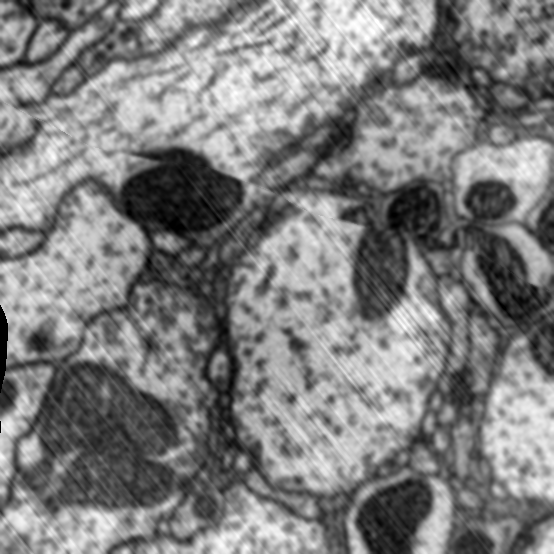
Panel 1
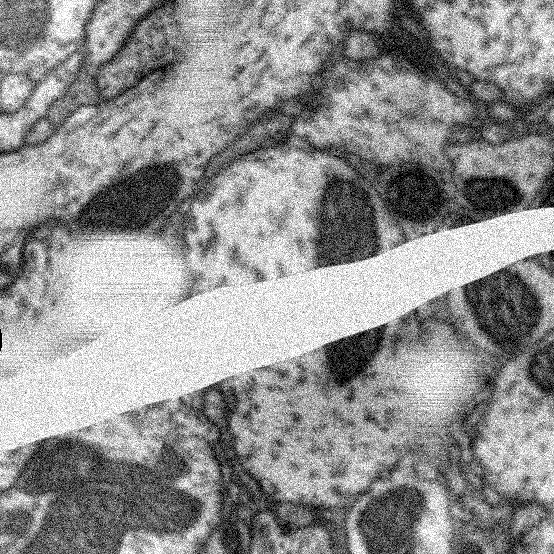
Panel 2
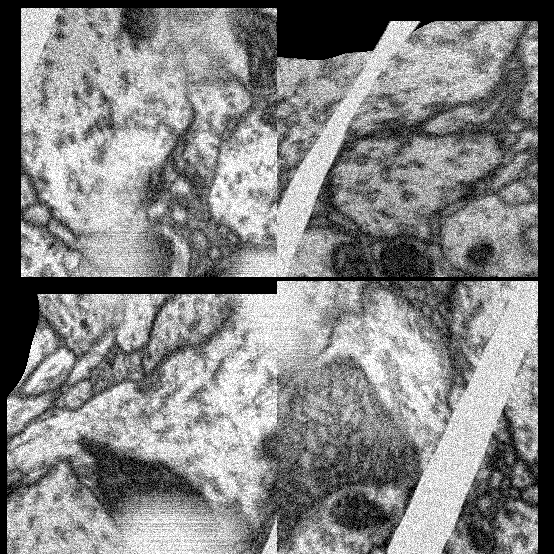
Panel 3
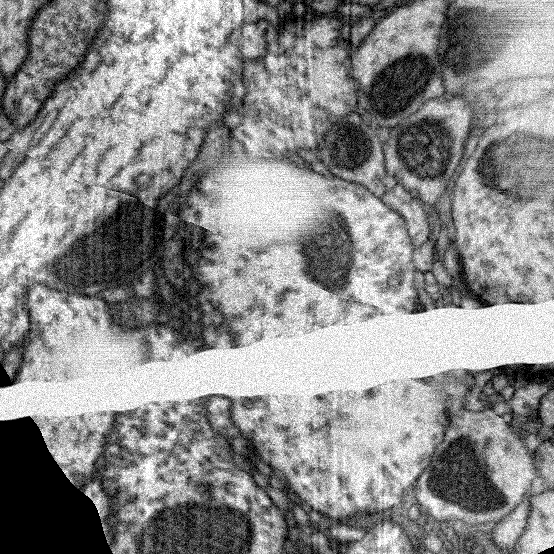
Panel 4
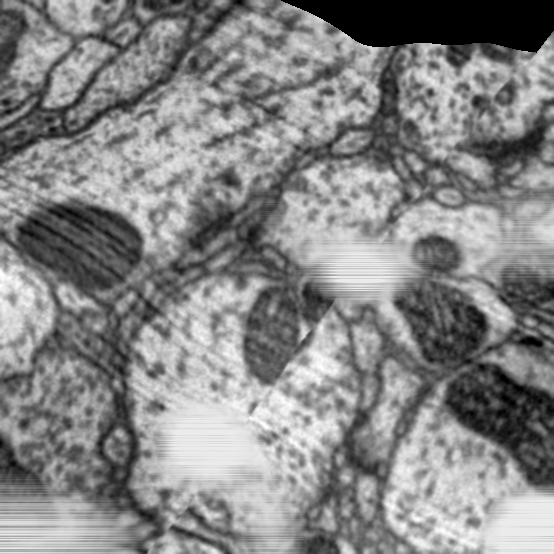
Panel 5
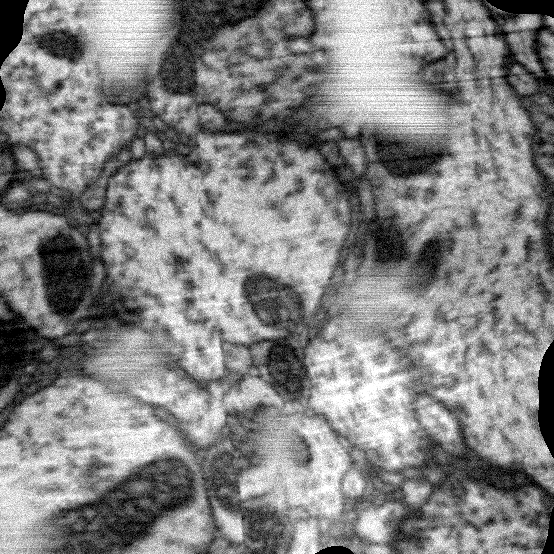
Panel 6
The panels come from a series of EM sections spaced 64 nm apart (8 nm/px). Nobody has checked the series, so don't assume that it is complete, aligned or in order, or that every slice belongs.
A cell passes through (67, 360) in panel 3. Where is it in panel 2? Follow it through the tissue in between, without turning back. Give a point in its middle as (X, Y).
(16, 90)

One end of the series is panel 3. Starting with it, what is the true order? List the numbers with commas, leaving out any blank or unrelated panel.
3, 6, 5, 1, 2, 4

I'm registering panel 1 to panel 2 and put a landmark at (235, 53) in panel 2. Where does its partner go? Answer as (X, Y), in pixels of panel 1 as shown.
(281, 27)

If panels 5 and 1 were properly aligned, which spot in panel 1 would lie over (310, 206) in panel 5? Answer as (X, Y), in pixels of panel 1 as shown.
(386, 131)

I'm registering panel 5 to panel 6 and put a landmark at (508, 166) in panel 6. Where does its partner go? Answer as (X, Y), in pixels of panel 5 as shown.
(87, 147)

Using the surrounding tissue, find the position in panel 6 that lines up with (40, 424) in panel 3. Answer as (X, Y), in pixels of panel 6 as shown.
(495, 39)

